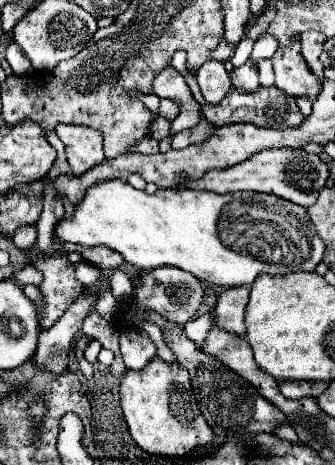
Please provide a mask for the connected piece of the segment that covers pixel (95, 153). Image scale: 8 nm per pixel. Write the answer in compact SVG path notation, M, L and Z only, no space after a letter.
M57 125L57 137L65 145L67 161L75 177L89 171L93 165L99 165L103 155L103 135L97 129L81 127L81 125Z

